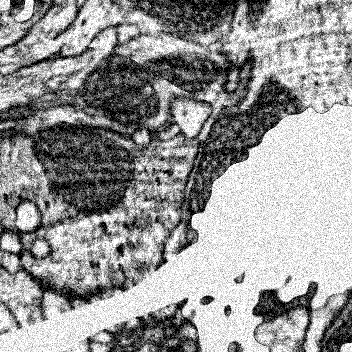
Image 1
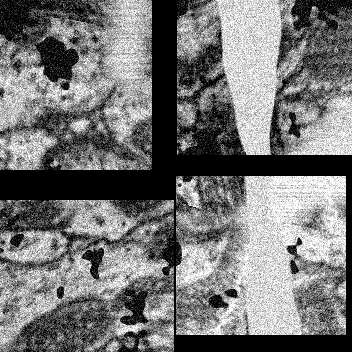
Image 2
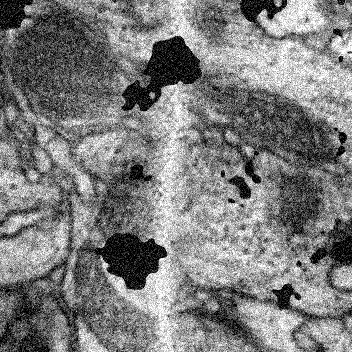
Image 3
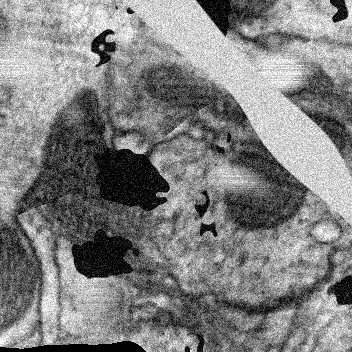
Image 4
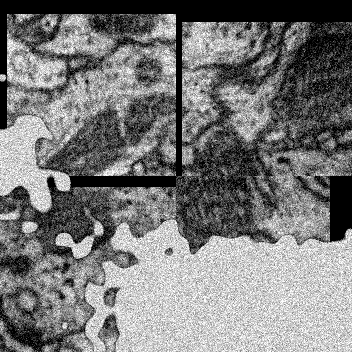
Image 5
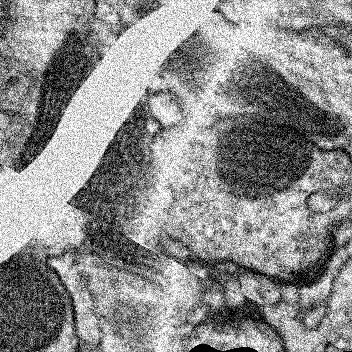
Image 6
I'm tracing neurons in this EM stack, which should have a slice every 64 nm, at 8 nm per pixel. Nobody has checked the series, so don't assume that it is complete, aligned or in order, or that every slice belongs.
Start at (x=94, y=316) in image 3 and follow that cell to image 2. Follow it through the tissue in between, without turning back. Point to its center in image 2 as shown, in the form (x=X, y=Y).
(x=189, y=293)

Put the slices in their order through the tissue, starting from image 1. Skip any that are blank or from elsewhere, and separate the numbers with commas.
1, 4, 6, 5, 2, 3

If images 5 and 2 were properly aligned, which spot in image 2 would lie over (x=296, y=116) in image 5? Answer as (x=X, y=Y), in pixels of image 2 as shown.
(x=328, y=68)

